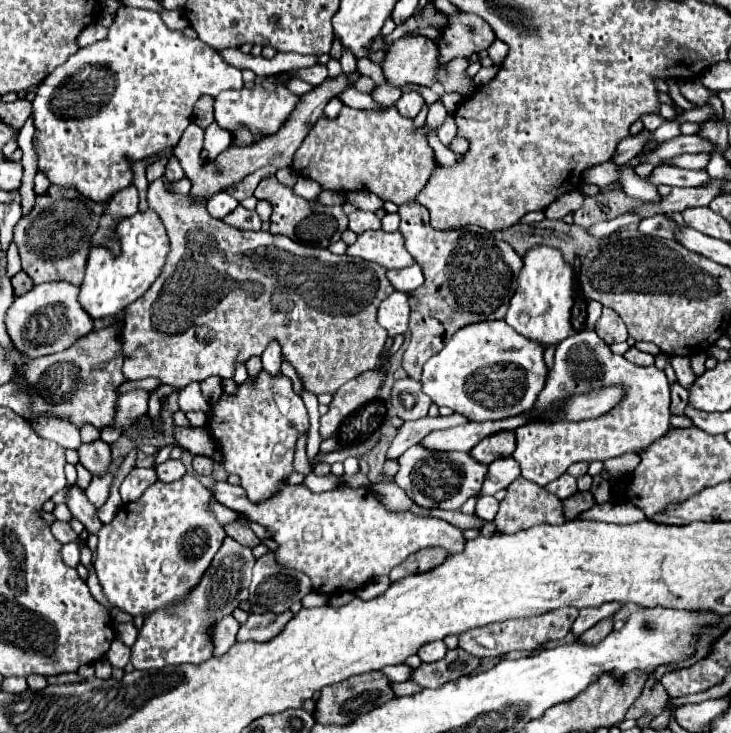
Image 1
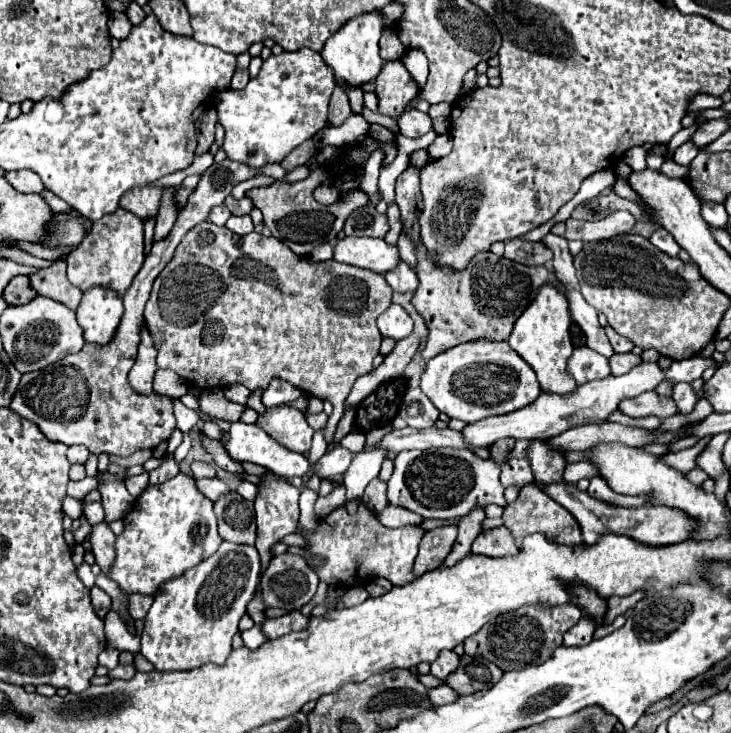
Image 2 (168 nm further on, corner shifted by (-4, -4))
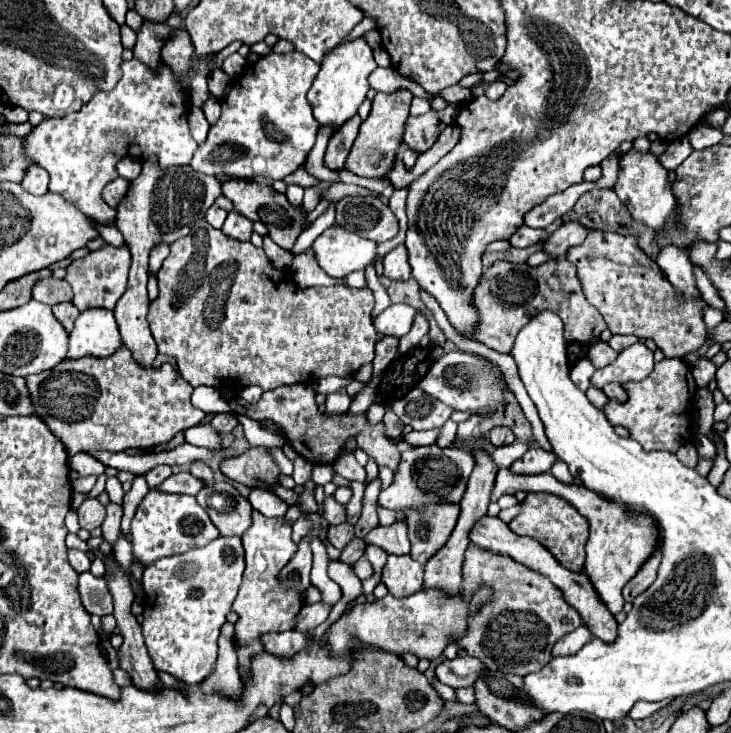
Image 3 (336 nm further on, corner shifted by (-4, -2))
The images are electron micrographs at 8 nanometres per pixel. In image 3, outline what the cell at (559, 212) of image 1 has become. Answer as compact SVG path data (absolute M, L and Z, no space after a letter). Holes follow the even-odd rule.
M567 222L561 228L557 228L545 242L543 242L543 252L547 252L553 260L555 258L563 258L565 252L583 242L583 238L587 236L587 228L583 228L577 222Z

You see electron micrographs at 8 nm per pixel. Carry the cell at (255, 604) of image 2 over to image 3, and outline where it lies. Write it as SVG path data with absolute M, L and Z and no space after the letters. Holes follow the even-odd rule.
M257 510L251 514L251 528L247 528L241 536L245 550L245 572L239 586L239 594L233 602L233 610L239 620L235 622L235 644L239 656L239 670L249 670L251 658L263 652L261 636L267 632L285 632L295 630L297 614L303 606L303 596L297 590L283 588L279 582L279 570L293 558L297 552L297 544L291 540L291 524L283 518L265 518Z

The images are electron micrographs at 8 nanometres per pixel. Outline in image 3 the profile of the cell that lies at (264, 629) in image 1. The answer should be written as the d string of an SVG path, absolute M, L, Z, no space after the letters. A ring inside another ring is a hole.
M317 602L317 604L305 604L299 612L297 618L297 630L301 632L311 632L315 630L319 624L323 624L329 618L333 606L325 604L325 602Z

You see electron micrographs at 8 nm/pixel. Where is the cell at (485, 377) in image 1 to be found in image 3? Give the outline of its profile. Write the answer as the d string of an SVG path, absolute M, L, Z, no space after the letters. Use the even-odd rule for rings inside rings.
M451 352L439 358L435 366L425 374L425 378L419 382L419 388L425 390L429 396L439 398L441 402L447 402L453 410L479 410L485 406L501 406L505 400L503 390L503 378L493 372L493 364L487 362L481 356L465 354L465 352Z

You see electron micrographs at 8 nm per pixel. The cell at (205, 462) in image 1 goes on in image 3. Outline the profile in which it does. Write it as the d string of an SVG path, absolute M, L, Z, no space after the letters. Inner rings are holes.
M199 460L193 462L189 472L191 472L195 478L199 478L201 482L205 482L205 484L207 484L207 482L213 482L213 472L211 472L211 468L209 468L205 462L199 462Z

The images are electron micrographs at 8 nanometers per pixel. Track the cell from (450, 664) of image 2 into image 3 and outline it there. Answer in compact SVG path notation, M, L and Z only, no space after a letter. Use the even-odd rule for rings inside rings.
M463 656L463 658L453 658L453 660L445 660L443 664L437 666L437 678L441 684L447 684L451 688L467 688L473 686L475 680L485 672L485 664L477 658L471 656Z

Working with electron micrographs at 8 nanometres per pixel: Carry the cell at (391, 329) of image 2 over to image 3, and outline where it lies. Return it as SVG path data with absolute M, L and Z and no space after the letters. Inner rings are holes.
M391 304L381 316L377 316L375 328L383 336L401 338L411 330L413 318L415 318L415 310L409 304Z

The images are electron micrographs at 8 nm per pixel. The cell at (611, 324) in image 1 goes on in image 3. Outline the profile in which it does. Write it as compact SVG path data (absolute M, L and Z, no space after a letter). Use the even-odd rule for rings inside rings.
M613 336L611 340L609 340L609 346L613 348L613 350L617 350L617 352L621 352L621 350L625 350L625 348L629 348L631 344L635 344L639 338L637 336Z

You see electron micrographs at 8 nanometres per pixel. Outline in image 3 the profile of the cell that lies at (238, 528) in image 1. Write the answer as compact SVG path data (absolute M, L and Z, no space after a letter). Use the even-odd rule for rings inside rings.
M229 482L203 484L195 498L223 536L241 536L251 526L251 504Z

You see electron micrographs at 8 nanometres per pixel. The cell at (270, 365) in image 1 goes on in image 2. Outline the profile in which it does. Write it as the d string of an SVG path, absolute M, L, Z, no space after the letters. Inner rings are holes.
M273 378L269 388L263 392L263 404L267 408L271 406L281 406L281 404L289 404L289 402L295 402L297 398L305 396L303 390L291 386L287 380L281 380L281 378Z

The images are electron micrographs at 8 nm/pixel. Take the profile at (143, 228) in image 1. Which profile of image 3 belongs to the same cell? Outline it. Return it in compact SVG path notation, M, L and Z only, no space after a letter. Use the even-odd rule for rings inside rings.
M85 310L69 334L67 360L85 356L107 358L123 346L111 310Z

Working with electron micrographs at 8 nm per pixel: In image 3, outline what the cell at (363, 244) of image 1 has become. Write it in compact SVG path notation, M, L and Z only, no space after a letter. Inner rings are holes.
M331 226L317 236L311 250L325 274L341 278L355 270L365 270L365 266L375 258L377 244L345 230L343 226Z

